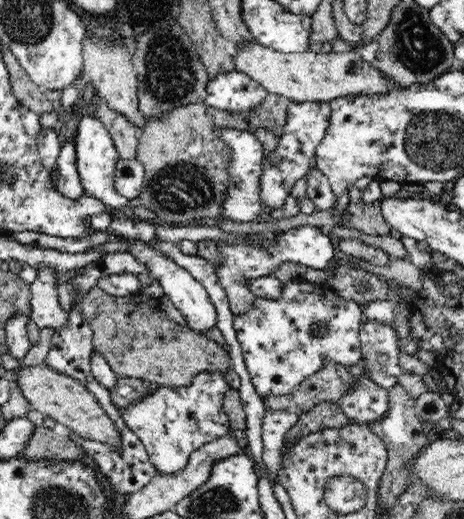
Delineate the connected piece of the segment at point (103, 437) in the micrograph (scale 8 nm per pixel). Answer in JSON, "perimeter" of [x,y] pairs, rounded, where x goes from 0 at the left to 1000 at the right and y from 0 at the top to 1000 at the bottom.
{"perimeter":[[[78,703],[45,711],[41,723],[37,721],[37,738],[67,788],[82,790],[95,802],[151,825],[157,836],[172,840],[172,844],[220,854],[244,869],[259,867],[265,861],[265,844],[246,811],[213,780],[205,761],[198,761],[177,738],[157,726],[108,711],[101,703],[93,707]]]}

